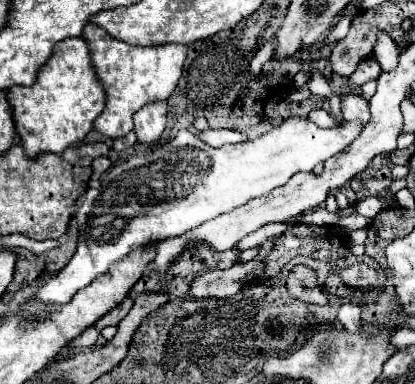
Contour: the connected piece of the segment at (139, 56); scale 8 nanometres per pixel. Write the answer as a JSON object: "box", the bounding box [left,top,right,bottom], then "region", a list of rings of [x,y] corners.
{"box":[82,22,188,138],"region":[[[88,22],[82,36],[90,42],[92,62],[98,72],[100,82],[106,86],[106,108],[94,120],[94,128],[110,138],[120,138],[134,128],[132,116],[136,110],[150,102],[164,102],[174,92],[180,76],[182,66],[188,54],[188,46],[184,44],[162,44],[162,46],[132,46],[120,40],[114,40],[104,28],[98,24]]]}

